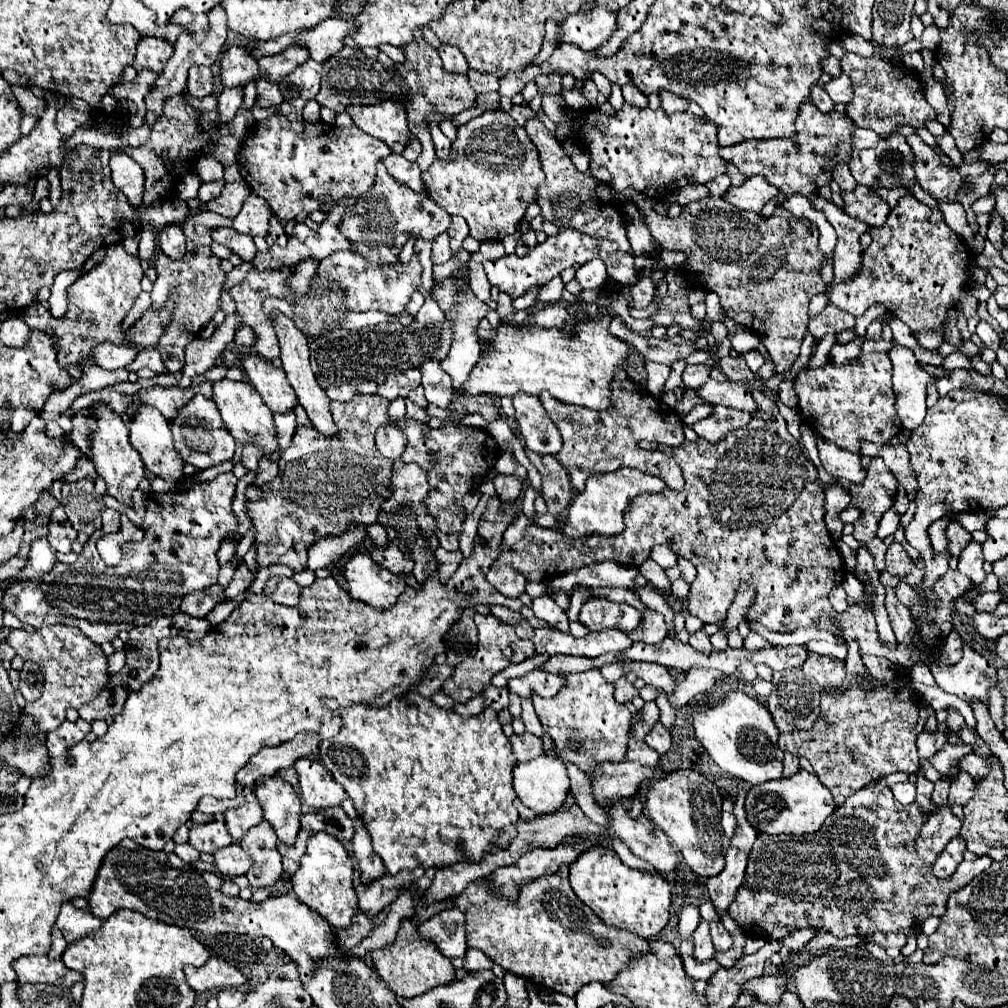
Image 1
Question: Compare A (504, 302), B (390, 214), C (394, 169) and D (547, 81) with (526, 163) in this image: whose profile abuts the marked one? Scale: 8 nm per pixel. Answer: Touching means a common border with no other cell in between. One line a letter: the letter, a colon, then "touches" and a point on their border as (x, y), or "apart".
A: apart
B: touches (439, 205)
C: touches (423, 184)
D: apart

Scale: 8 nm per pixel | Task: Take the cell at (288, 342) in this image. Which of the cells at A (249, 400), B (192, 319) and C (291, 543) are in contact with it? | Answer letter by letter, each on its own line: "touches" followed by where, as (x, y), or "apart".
A: apart
B: apart
C: touches (333, 421)

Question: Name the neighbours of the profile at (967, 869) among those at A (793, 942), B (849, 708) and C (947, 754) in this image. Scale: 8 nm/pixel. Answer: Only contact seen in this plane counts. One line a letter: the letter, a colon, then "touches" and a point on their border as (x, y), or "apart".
A: touches (799, 928)
B: touches (858, 790)
C: apart

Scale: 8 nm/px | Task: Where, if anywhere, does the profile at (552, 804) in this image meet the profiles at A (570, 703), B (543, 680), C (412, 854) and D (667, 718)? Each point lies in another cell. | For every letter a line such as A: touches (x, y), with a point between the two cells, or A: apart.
A: touches (559, 759)
B: apart
C: touches (513, 780)
D: apart

